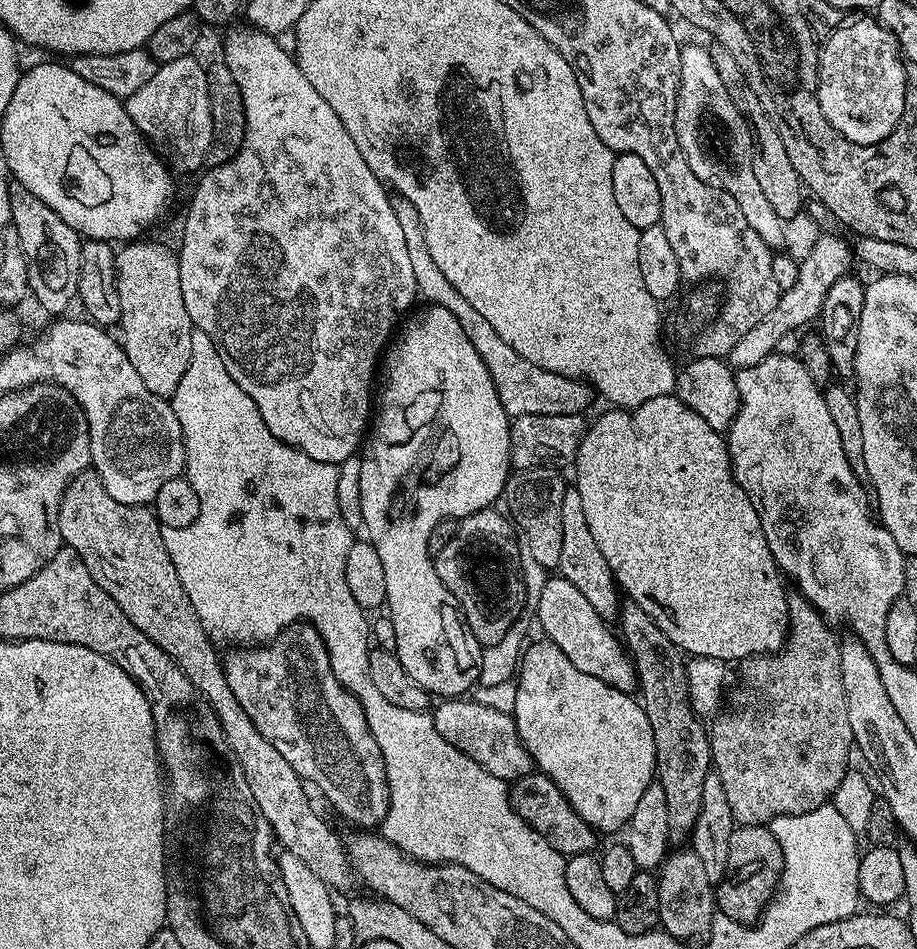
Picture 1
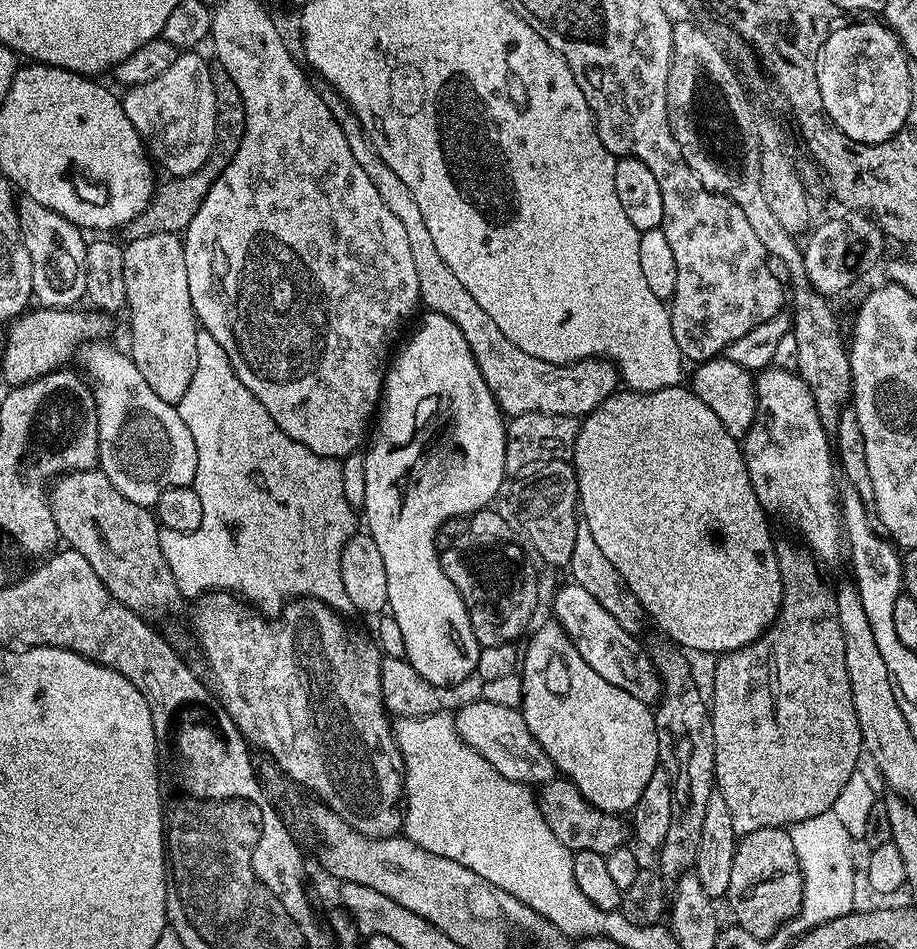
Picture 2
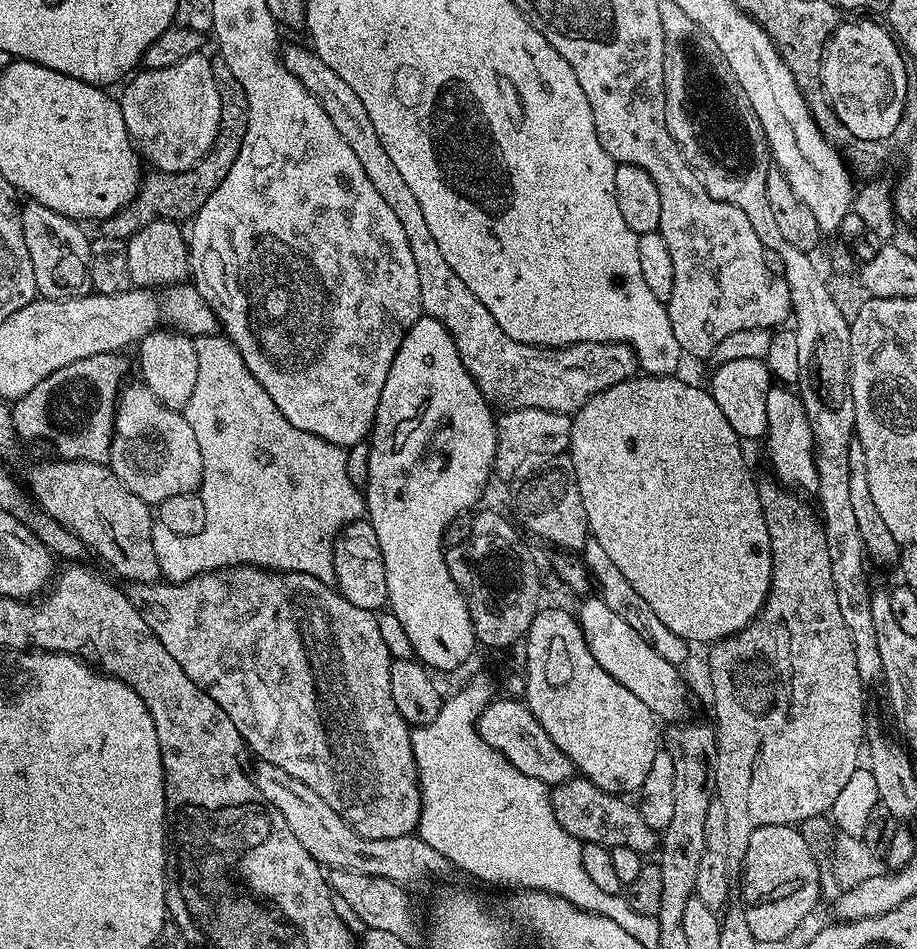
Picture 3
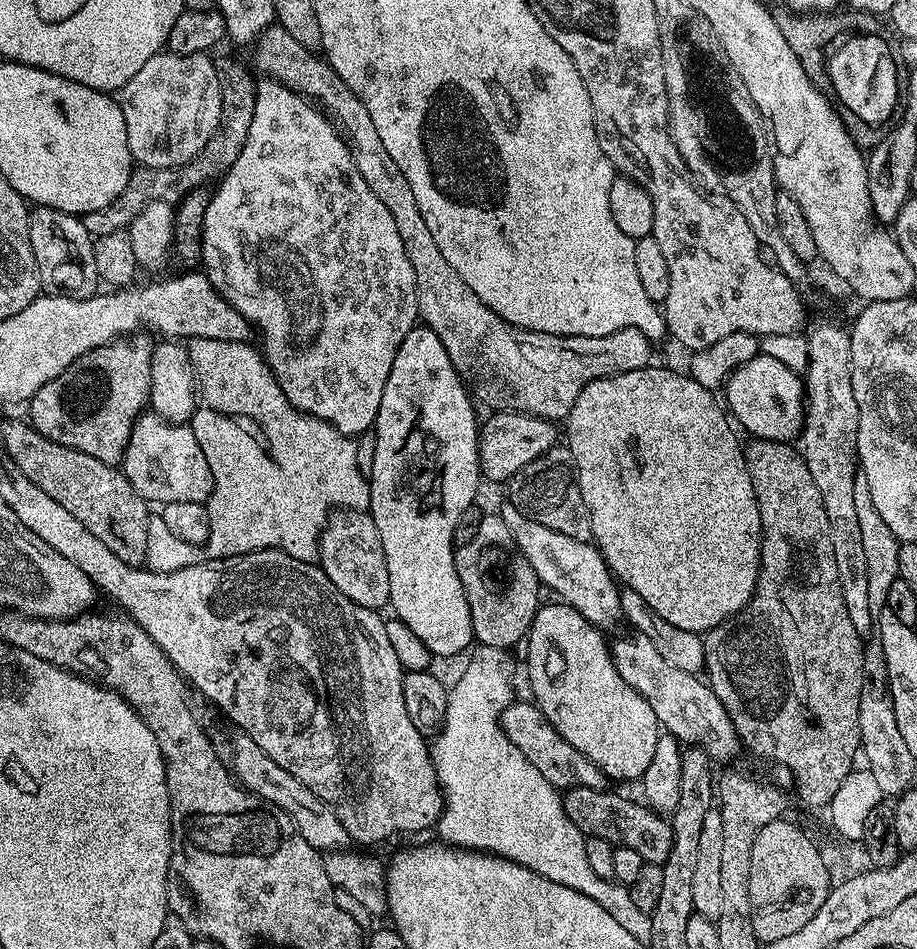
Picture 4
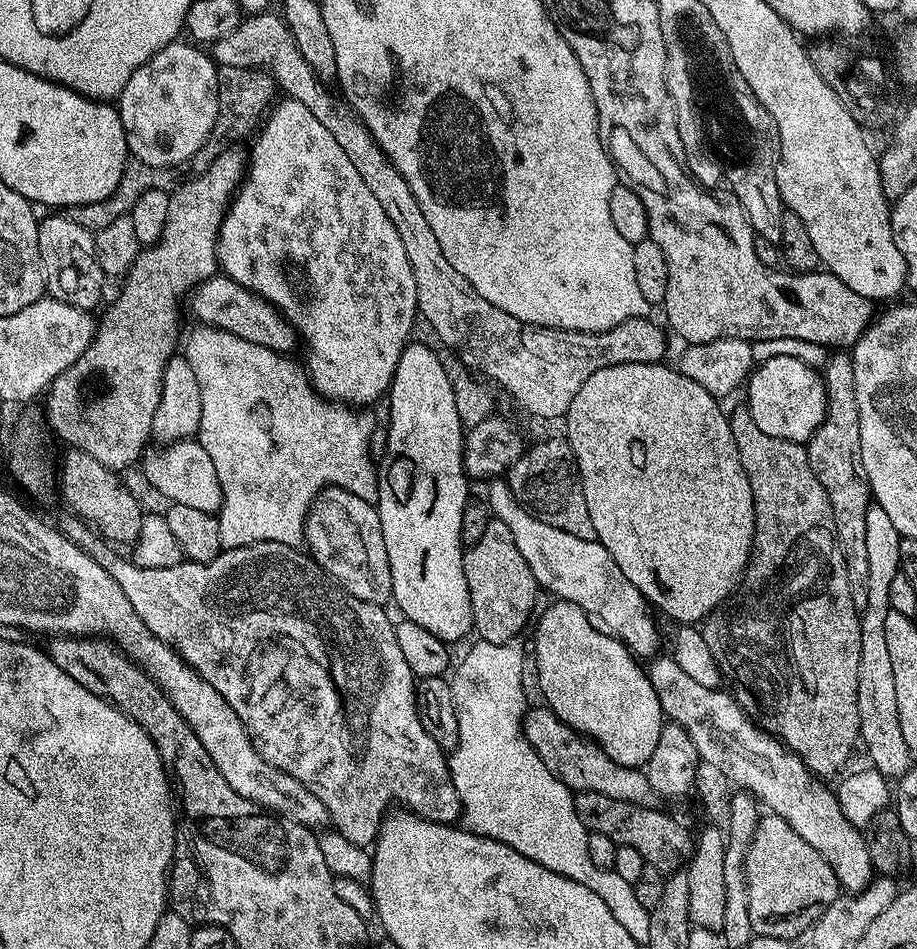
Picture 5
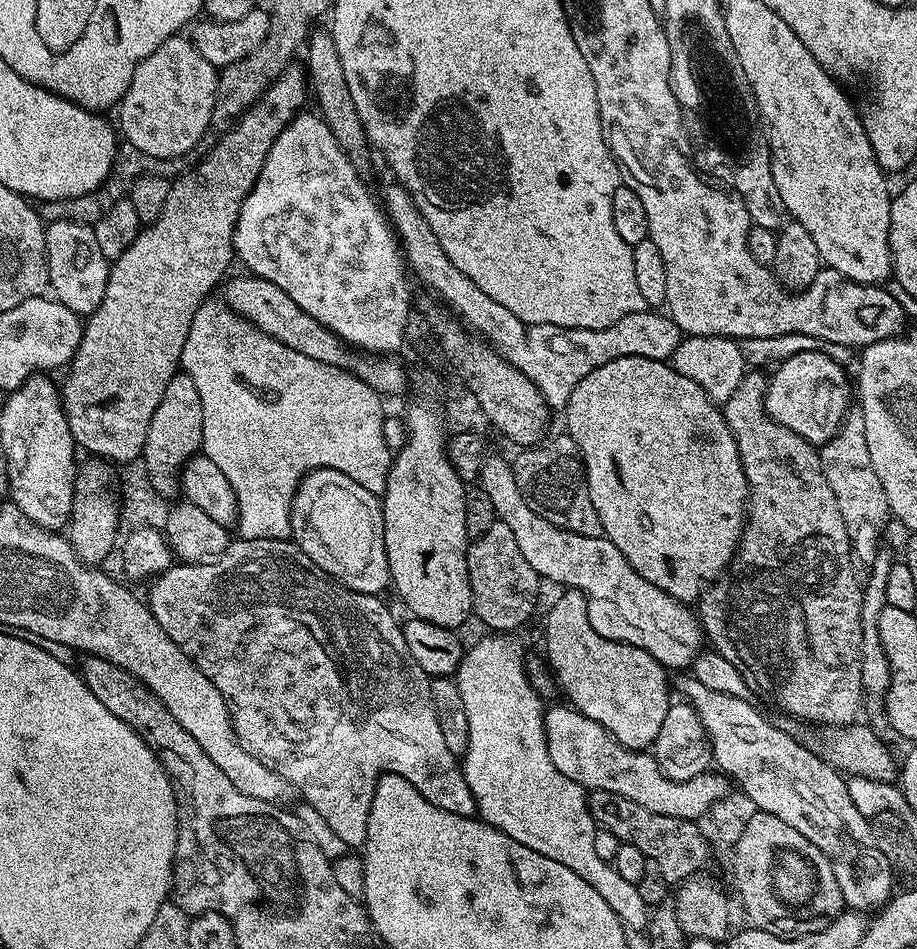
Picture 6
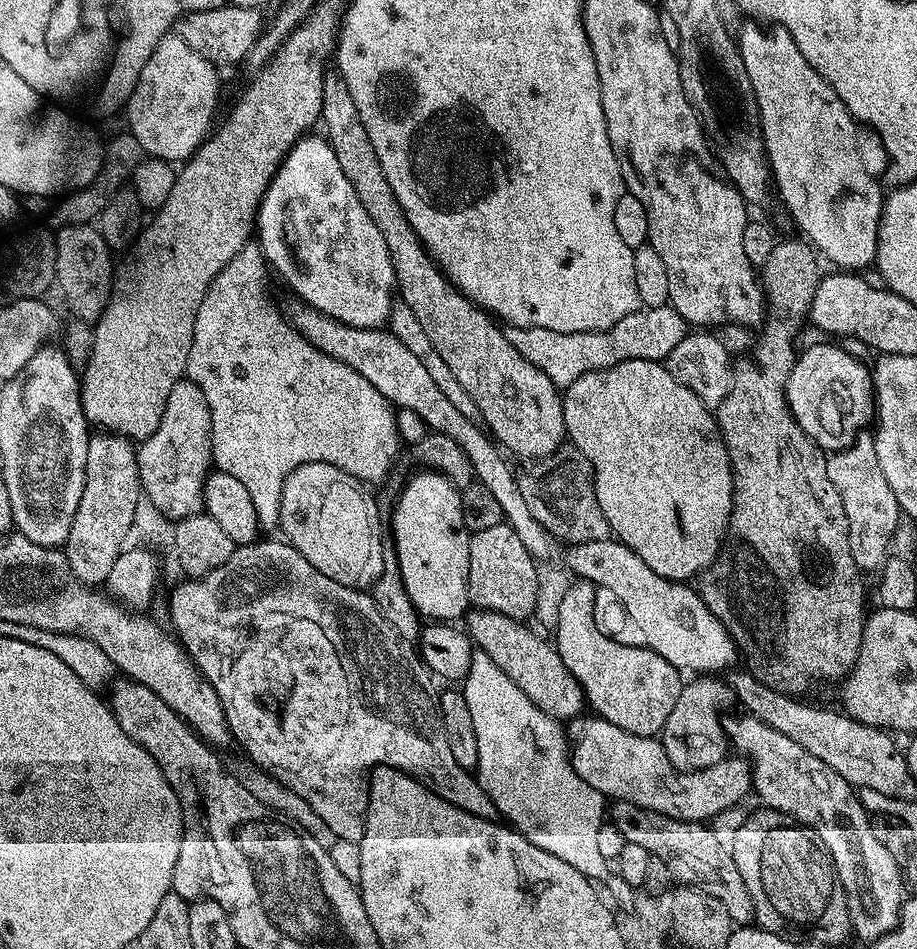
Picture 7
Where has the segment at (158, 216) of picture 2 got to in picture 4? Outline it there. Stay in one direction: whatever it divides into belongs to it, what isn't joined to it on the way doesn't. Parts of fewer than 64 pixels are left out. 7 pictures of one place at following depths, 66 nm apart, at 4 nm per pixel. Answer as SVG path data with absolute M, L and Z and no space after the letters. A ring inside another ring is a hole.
M220 70L218 71L218 86L222 94L222 114L220 115L218 130L214 130L210 142L206 142L206 146L202 146L202 150L198 150L198 154L190 162L186 162L175 170L171 168L133 167L132 173L130 174L130 182L126 182L126 190L122 190L122 194L118 194L118 198L114 198L114 202L110 202L110 206L102 206L102 210L87 212L87 214L83 216L82 219L86 230L93 238L125 231L138 214L138 210L142 210L142 206L146 206L155 200L161 200L173 206L179 204L180 201L184 199L184 196L190 194L195 188L204 188L208 186L208 183L211 185L217 178L224 177L230 170L230 166L234 166L234 162L238 162L238 154L242 154L242 146L246 146L246 134L250 134L250 122L254 118L256 80L253 79L253 77L239 76L236 72Z

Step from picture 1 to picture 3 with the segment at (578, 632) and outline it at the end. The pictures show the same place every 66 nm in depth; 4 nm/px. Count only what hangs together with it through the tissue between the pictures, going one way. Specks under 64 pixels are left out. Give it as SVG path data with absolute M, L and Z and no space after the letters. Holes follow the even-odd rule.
M592 594L584 599L588 598L580 604L578 619L590 654L594 654L594 662L598 662L598 666L602 666L610 678L622 682L622 686L626 686L634 698L646 702L646 706L650 706L652 713L661 721L679 721L684 712L684 680L680 677L681 669L666 662L653 646L647 645L637 631L626 624L625 619L618 618L613 610L607 608L606 602L599 595Z

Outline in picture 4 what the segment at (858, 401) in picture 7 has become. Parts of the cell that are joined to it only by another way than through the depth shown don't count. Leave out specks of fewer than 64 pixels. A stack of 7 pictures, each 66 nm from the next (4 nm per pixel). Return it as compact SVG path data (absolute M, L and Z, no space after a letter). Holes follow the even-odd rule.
M758 355L750 358L750 362L738 366L738 370L734 370L728 383L724 385L722 396L731 419L741 429L744 427L749 432L749 437L792 442L795 441L795 436L797 439L801 435L806 407L804 381L801 373L778 362L776 358Z

